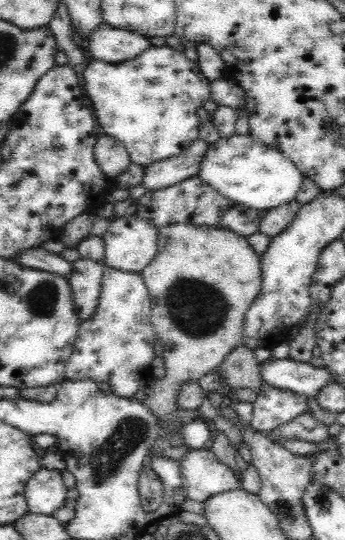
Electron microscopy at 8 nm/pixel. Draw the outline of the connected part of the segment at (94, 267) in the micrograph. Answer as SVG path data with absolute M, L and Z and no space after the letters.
M84 258L70 264L70 276L67 279L80 321L88 320L90 314L94 314L94 309L97 308L104 267L105 264L102 261Z

